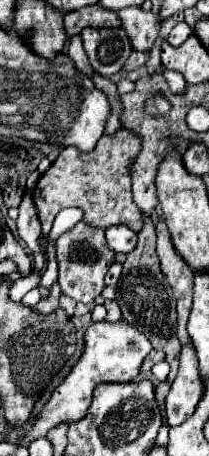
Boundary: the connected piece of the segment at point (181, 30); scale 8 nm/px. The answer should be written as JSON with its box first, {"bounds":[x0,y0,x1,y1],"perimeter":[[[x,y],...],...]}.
{"bounds":[168,22,192,46],"perimeter":[[[178,22],[178,24],[172,28],[172,32],[170,32],[170,36],[168,36],[168,42],[170,42],[172,46],[178,46],[178,44],[182,44],[190,34],[192,34],[192,28],[190,28],[186,22]]]}

